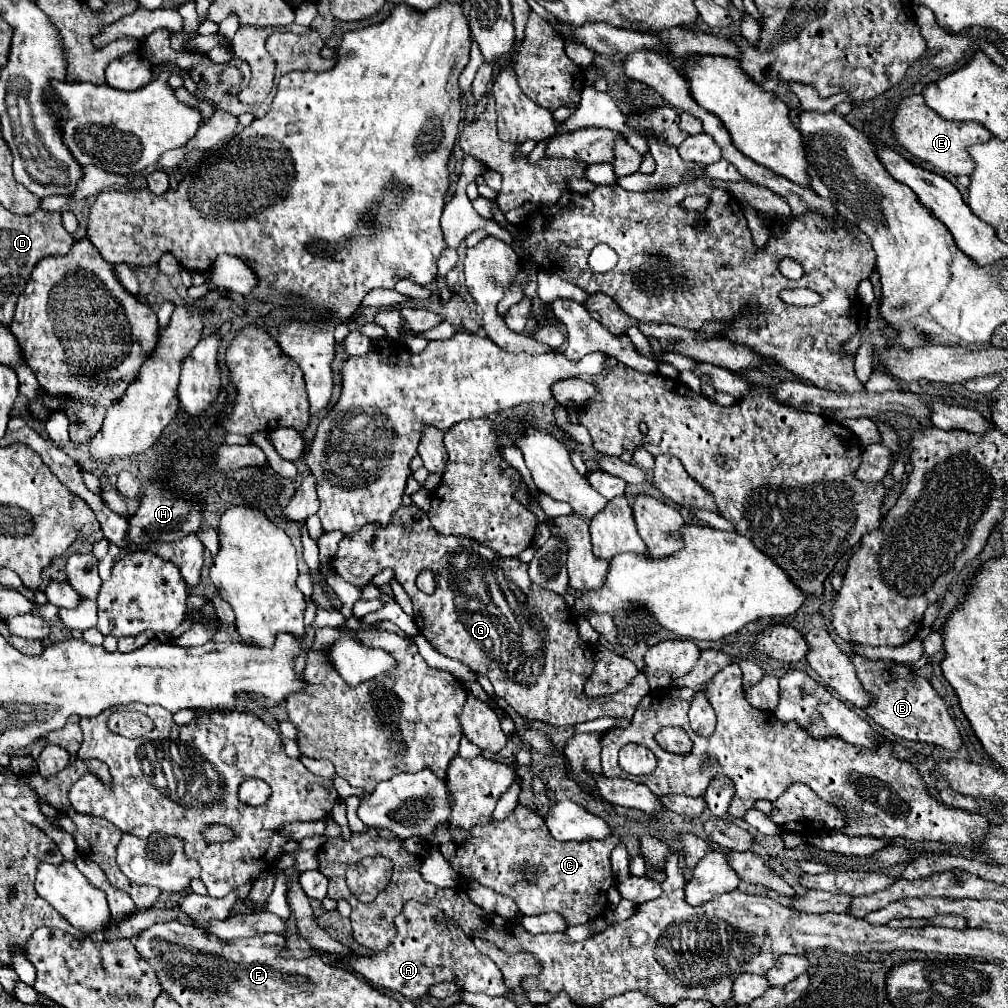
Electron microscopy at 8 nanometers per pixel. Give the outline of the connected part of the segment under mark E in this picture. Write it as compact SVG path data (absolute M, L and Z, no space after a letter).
M913 95L901 101L893 121L893 133L909 153L951 175L971 175L975 169L975 161L969 157L967 147L975 143L987 143L989 139L993 139L993 135L979 123L959 123L939 117L937 113L933 113L933 109L925 105L925 99L921 95Z

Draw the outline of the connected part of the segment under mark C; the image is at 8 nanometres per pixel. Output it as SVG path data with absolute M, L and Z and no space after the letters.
M529 807L517 809L501 823L479 829L457 829L441 825L433 835L435 847L461 877L473 877L481 885L511 897L521 915L555 911L569 925L585 925L601 917L607 907L607 889L615 883L611 873L611 851L621 841L617 835L599 841L555 841L545 821Z

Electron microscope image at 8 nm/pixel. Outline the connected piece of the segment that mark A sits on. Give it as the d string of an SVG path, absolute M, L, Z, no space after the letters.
M407 901L403 911L395 917L395 931L397 933L393 943L389 943L389 949L375 951L373 955L337 955L337 961L353 969L353 973L363 977L367 983L401 993L411 1001L423 999L431 985L443 981L453 981L463 991L485 993L489 997L501 997L509 993L499 967L489 957L479 953L471 937L467 937L463 929L445 917L437 907L423 905L419 901Z

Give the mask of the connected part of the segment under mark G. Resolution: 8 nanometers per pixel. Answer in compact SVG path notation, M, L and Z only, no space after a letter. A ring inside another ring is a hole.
M417 505L401 507L401 509L393 515L393 523L391 523L387 529L377 529L375 525L365 525L361 531L357 531L357 533L353 533L353 535L349 535L349 537L345 535L345 537L339 541L339 551L335 553L335 557L333 557L333 561L331 561L331 567L333 567L345 581L349 581L351 585L357 585L357 587L367 585L367 583L369 583L381 569L385 569L385 567L395 569L395 579L403 585L403 589L407 591L407 595L409 595L411 601L413 601L413 611L415 611L415 617L413 617L413 619L415 619L415 625L417 625L419 631L429 639L429 643L431 643L439 653L443 653L443 655L447 655L447 657L451 657L451 659L459 659L461 663L469 665L475 673L487 675L489 681L491 681L493 687L495 687L495 695L501 697L513 711L517 711L517 713L519 713L523 719L527 719L527 721L543 721L543 723L549 723L549 725L577 725L577 723L585 723L585 721L591 721L591 719L597 719L597 717L629 717L629 719L631 719L633 713L635 713L635 709L637 709L637 705L639 705L639 701L649 693L649 683L645 683L643 673L639 673L639 675L635 677L633 685L629 685L629 687L623 689L623 691L613 693L611 697L587 697L585 691L583 691L583 685L585 685L585 681L589 679L589 673L593 673L593 665L595 665L595 661L593 661L593 651L591 651L589 645L579 637L579 633L577 633L577 621L569 615L567 605L565 605L565 599L563 599L561 595L549 591L549 589L541 589L539 585L535 585L535 583L529 579L527 563L521 563L517 557L513 557L513 559L511 559L511 557L501 557L501 555L495 553L493 549L483 547L483 545L479 545L479 543L475 543L475 541L471 541L471 539L467 539L467 537L443 537L443 535L439 535L439 533L431 527L427 513L421 511ZM427 567L435 571L435 579L437 579L437 589L435 589L433 595L421 593L421 591L417 589L417 585L415 585L415 577L417 577L423 569L427 569ZM497 571L501 571L501 573L505 575L505 579L507 579L507 585L509 585L509 601L507 601L507 595L505 595L503 587L497 583Z

